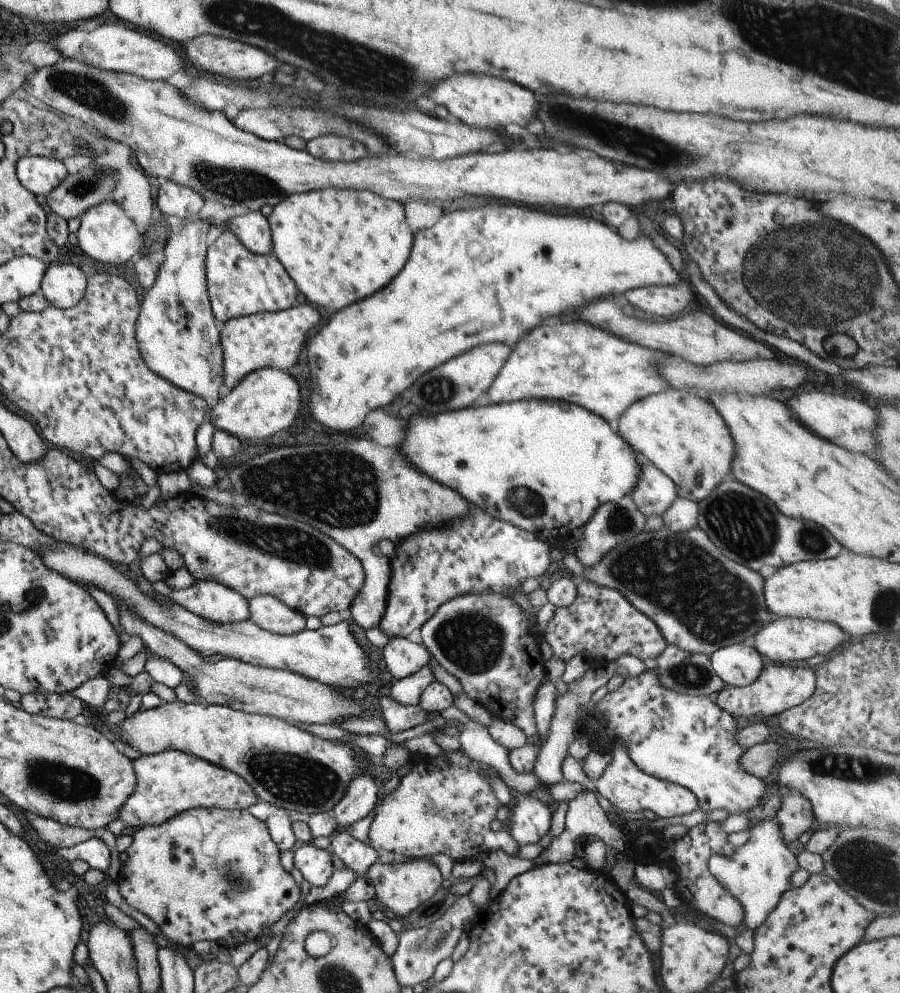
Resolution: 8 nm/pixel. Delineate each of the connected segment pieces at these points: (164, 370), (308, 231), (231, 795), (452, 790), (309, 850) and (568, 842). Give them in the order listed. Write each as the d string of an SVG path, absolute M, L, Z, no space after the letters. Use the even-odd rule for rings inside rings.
M191 220L164 244L164 260L153 284L145 290L133 326L133 338L144 364L154 374L185 392L199 396L208 408L219 398L221 348L218 322L213 317L206 290L205 238L210 230L205 220Z
M323 188L305 194L291 194L273 206L266 219L271 232L271 253L307 302L339 310L383 288L405 264L411 248L411 232L403 222L401 204L373 192Z
M169 750L153 755L139 754L131 760L131 766L135 788L117 810L117 820L125 826L158 826L193 808L247 809L257 799L241 776L187 752Z
M459 749L449 754L443 751L439 759L417 753L412 755L410 764L407 774L375 806L367 833L373 850L397 859L442 854L454 862L462 858L482 862L498 849L511 852L517 848L502 827L496 832L489 827L500 805L483 772L487 770L499 778L491 766L469 760Z
M312 842L298 844L293 849L293 868L300 872L310 886L321 888L327 884L334 869L330 853L316 848Z
M582 788L582 791L568 802L563 822L565 823L565 830L549 842L547 848L545 847L545 850L541 852L540 858L538 855L532 860L535 867L541 864L570 863L585 836L599 838L605 846L607 845L609 848L616 850L617 853L622 854L624 850L624 832L620 831L617 826L611 826L607 822L607 817L597 803L596 794L587 788Z

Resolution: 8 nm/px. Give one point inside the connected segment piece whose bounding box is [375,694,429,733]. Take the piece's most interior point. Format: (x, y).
(396, 717)

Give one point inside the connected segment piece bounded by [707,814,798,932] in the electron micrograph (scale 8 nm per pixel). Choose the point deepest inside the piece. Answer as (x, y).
(757, 873)

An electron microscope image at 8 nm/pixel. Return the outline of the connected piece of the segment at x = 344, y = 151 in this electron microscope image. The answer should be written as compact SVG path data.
M319 136L307 142L305 150L313 158L321 160L359 160L365 156L365 148L349 138L337 138L337 136Z

